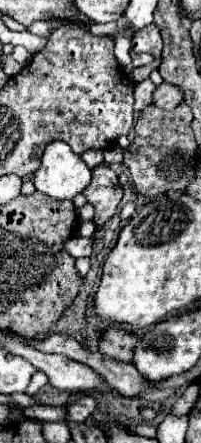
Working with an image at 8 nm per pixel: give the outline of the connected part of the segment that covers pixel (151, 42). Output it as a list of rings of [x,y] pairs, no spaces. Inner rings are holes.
[[[149,24],[141,30],[135,32],[133,36],[133,52],[141,54],[141,52],[149,52],[155,58],[161,58],[161,34],[159,28],[155,24]]]

